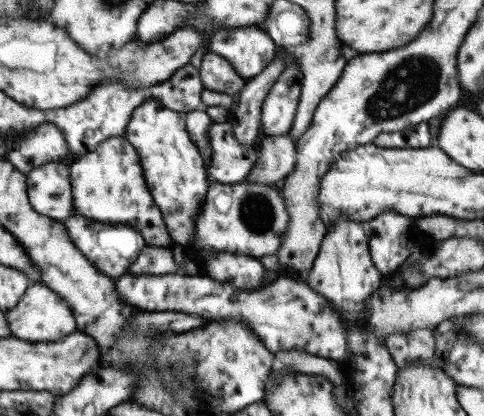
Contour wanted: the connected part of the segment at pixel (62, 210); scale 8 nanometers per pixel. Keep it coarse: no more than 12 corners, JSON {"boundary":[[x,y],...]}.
{"boundary":[[47,162],[25,174],[34,212],[73,213],[68,167]]}

